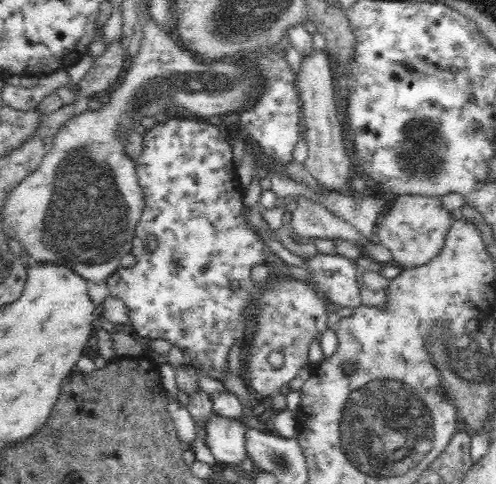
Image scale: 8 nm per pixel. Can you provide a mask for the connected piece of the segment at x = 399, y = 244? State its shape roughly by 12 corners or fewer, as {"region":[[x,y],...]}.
{"region":[[397,195],[376,233],[401,266],[442,251],[441,197]]}

